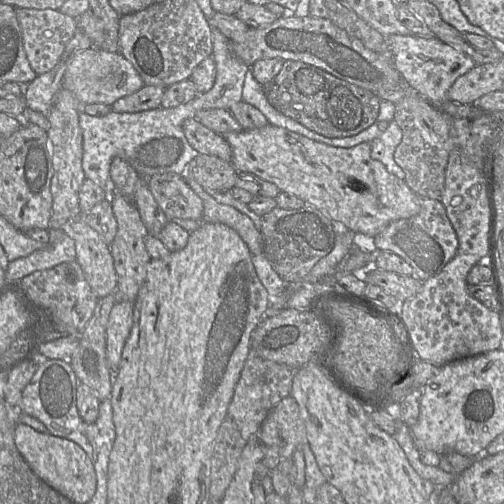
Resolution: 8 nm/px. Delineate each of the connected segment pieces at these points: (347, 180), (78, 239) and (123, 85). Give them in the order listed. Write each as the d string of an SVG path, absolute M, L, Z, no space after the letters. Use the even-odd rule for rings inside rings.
M272 124L254 130L228 132L222 136L231 147L231 164L237 171L255 174L274 184L280 192L295 195L306 205L315 207L334 223L342 224L341 228L347 228L367 239L373 239L393 221L413 217L420 211L417 194L405 180L390 174L381 162L371 158L371 142L349 149L331 147Z
M84 215L61 227L75 242L76 261L98 299L117 290L118 278L109 245L84 221Z
M97 47L78 52L69 62L62 87L69 90L82 106L104 104L111 106L118 99L133 94L144 86L134 66L120 53L108 52Z

